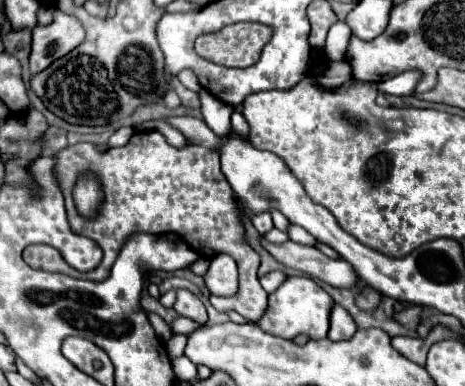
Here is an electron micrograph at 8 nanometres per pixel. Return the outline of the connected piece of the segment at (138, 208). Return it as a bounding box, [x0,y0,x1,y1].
[23,130,267,322]

